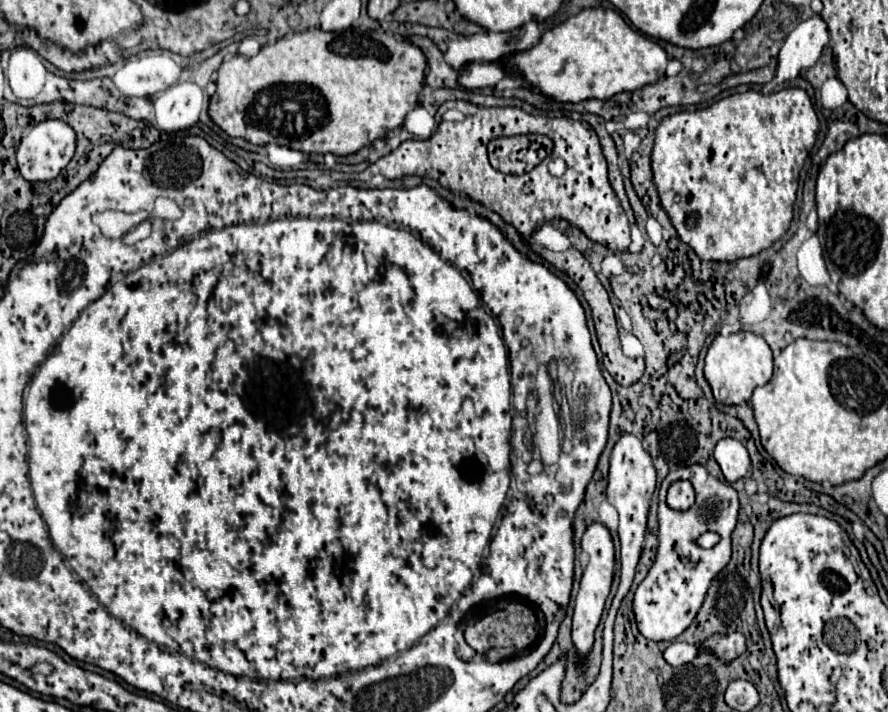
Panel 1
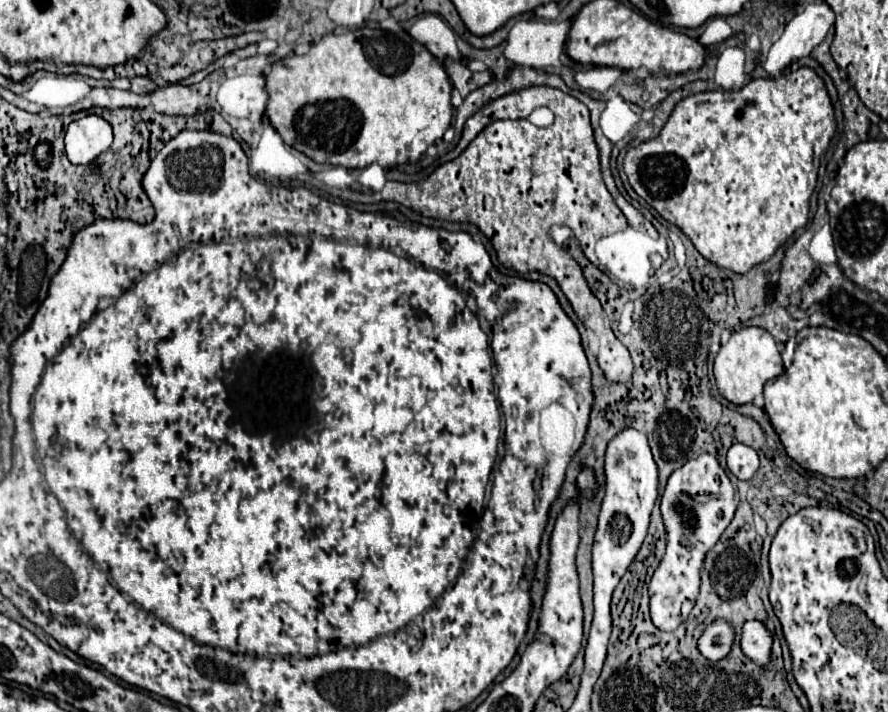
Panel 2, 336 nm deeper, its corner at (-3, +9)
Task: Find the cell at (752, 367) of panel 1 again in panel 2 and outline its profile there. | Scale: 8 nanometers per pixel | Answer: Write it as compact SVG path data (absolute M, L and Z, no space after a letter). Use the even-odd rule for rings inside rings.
M743 327L731 335L731 339L721 347L715 357L715 383L721 397L735 405L751 403L757 395L763 393L763 385L783 373L783 361L775 339L761 327Z

